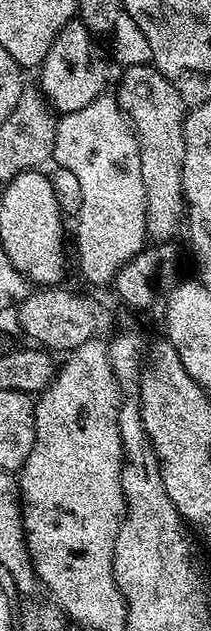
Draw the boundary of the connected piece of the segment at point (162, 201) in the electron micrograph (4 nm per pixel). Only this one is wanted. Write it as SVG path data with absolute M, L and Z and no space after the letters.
M131 65L121 72L122 80L118 83L118 91L116 90L116 98L118 107L122 114L126 116L133 132L138 136L138 152L140 153L140 173L144 177L144 189L146 190L146 234L154 241L170 241L175 237L174 234L178 231L178 226L183 226L184 212L186 211L186 196L182 194L182 166L184 165L184 133L182 126L186 124L186 117L188 114L188 107L182 104L182 95L173 87L171 80L165 75L161 75L158 68L153 65Z

